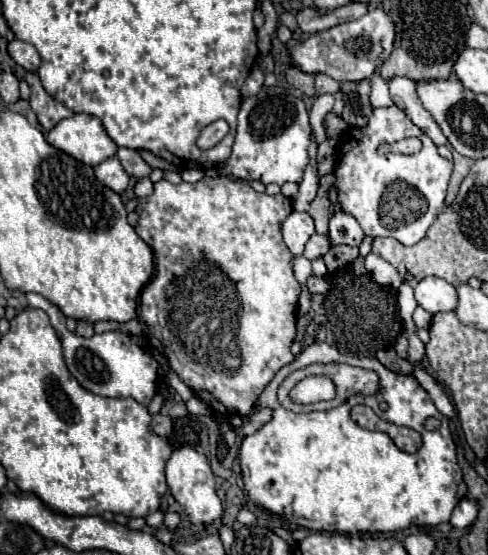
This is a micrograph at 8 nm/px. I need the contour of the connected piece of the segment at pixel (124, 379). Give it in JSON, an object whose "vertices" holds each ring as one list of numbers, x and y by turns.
{"vertices":[[26,294,26,308,38,308,48,314,50,324,60,336,66,366,70,374,80,382,80,386,104,398,134,398,144,406,154,398,158,363,152,354,142,348,142,340,138,336,122,332,104,332,104,334,94,334,92,338,76,336,74,332,68,332,66,318,62,316,62,312,54,304,44,300,40,294]]}

